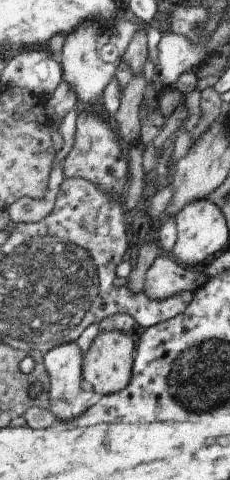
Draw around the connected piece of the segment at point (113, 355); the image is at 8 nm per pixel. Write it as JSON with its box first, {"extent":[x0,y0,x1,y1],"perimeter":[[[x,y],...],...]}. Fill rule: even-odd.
{"extent":[82,332,134,396],"perimeter":[[[98,332],[82,358],[82,378],[88,390],[100,396],[110,396],[114,392],[124,390],[132,378],[132,356],[134,356],[132,350],[134,350],[134,344],[132,344],[130,334]]]}

